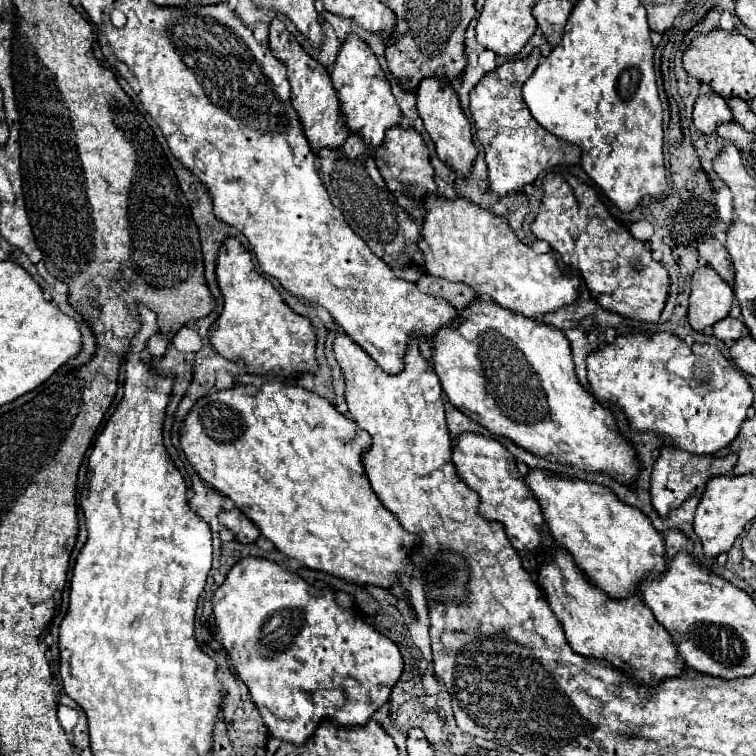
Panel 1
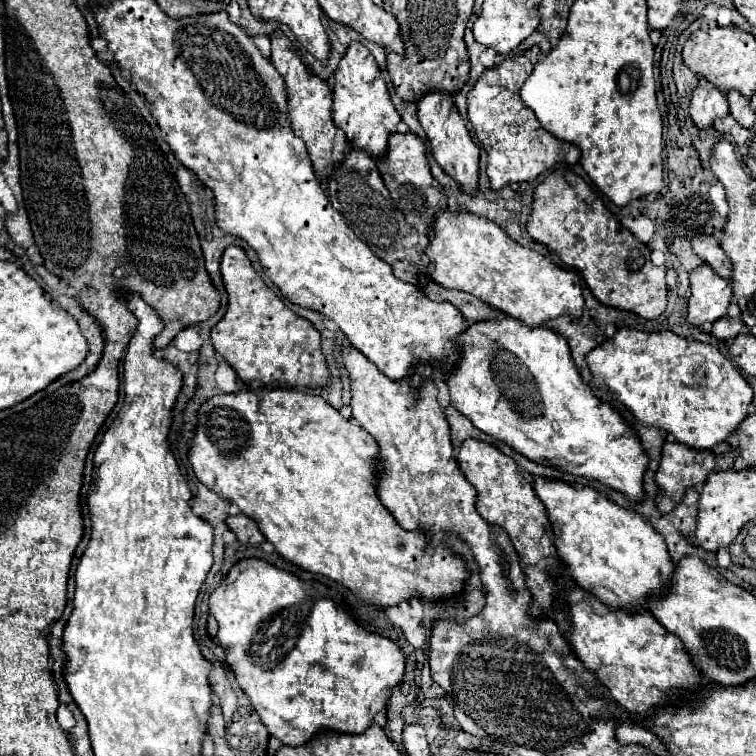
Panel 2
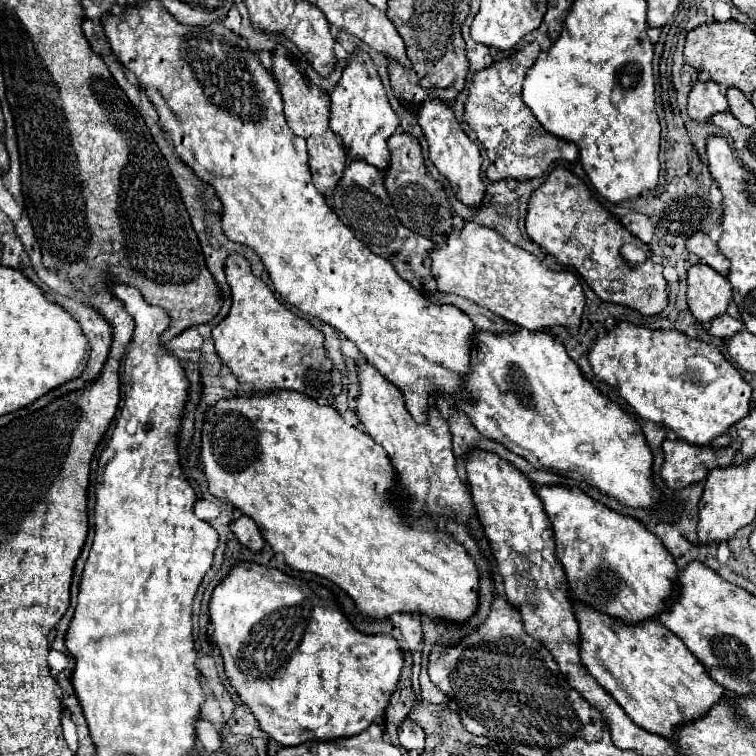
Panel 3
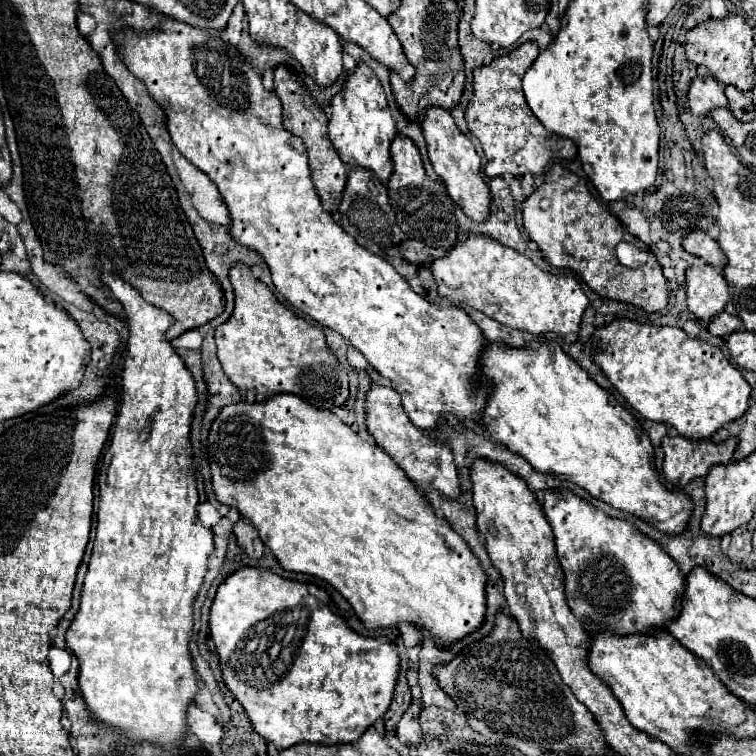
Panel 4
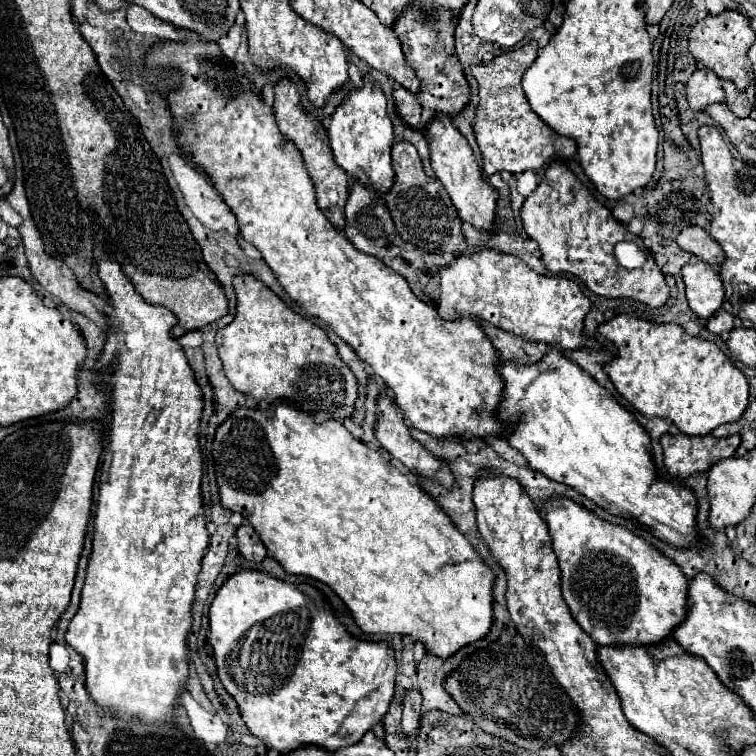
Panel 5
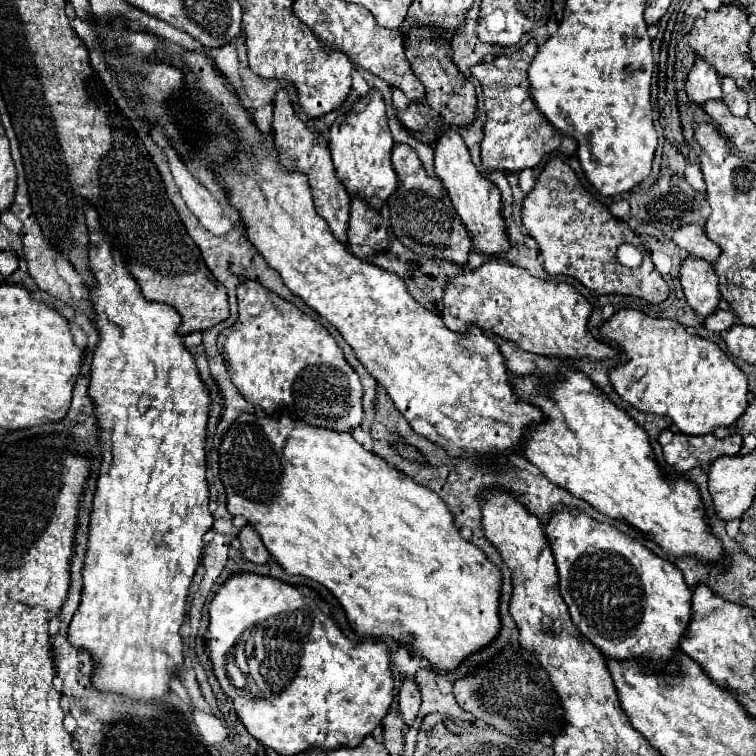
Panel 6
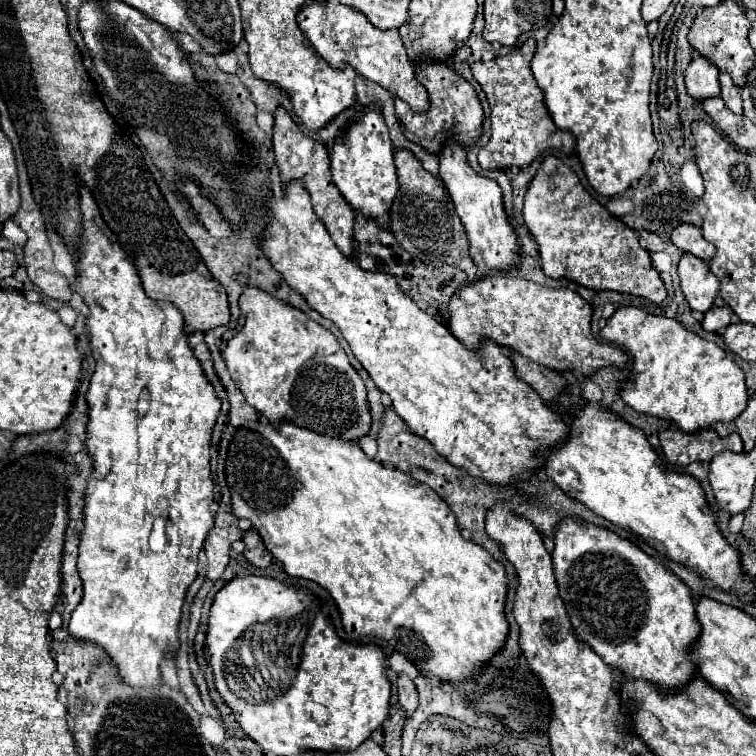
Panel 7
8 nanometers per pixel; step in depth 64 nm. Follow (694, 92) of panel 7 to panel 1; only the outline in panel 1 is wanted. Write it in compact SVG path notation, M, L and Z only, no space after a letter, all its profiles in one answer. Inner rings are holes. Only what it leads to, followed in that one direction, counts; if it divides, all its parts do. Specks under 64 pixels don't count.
M702 92L702 94L698 94L698 98L694 102L692 118L694 118L694 126L700 132L712 134L712 132L716 132L718 124L730 122L732 114L730 114L730 108L728 108L726 100L720 94Z

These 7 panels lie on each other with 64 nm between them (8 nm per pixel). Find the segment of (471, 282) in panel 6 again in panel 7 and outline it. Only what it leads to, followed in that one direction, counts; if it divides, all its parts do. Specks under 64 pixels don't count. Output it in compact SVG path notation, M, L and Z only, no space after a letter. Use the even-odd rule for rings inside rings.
M496 272L460 288L450 300L450 332L468 348L480 348L482 340L492 340L502 348L514 350L538 366L558 372L578 372L592 376L606 366L624 368L628 354L616 346L598 344L590 332L592 306L568 288L550 290L532 284L516 274Z

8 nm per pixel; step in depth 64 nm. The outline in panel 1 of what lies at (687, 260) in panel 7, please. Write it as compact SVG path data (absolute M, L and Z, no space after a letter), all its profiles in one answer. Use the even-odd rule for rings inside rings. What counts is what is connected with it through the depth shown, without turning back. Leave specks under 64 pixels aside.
M710 266L698 268L692 274L690 288L692 294L688 306L688 322L696 332L702 332L706 326L714 326L718 320L728 316L734 290Z

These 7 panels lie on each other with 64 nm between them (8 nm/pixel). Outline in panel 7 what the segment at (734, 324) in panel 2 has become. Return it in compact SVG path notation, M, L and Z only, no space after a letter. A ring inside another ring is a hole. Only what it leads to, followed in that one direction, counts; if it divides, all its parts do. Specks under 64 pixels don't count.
M728 306L724 308L710 308L706 314L704 314L704 320L702 320L702 328L708 330L708 332L722 332L732 320L732 310Z

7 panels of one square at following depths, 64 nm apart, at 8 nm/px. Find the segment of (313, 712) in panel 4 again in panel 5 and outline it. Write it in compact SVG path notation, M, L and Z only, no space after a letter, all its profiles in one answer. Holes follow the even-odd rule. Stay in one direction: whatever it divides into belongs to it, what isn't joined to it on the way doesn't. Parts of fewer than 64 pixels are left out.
M242 570L222 584L210 606L208 642L216 660L218 678L236 700L250 734L280 754L302 746L336 750L360 742L362 736L384 718L394 696L396 662L388 642L356 640L332 612L316 608L294 584L266 572Z

